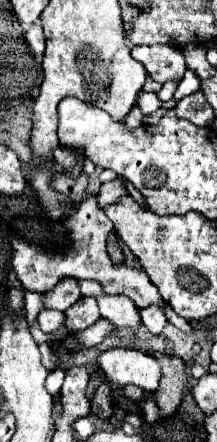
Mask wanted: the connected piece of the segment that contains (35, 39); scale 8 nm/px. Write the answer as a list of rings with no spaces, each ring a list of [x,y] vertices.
[[[35,23],[35,25],[25,33],[25,41],[27,41],[27,45],[29,45],[29,49],[33,51],[35,57],[41,57],[44,54],[46,38],[39,23]]]

